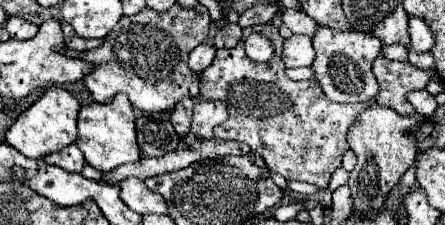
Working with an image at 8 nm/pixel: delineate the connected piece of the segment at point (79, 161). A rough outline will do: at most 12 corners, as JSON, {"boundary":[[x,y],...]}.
{"boundary":[[71,143],[63,151],[45,155],[43,161],[81,173],[83,153]]}

